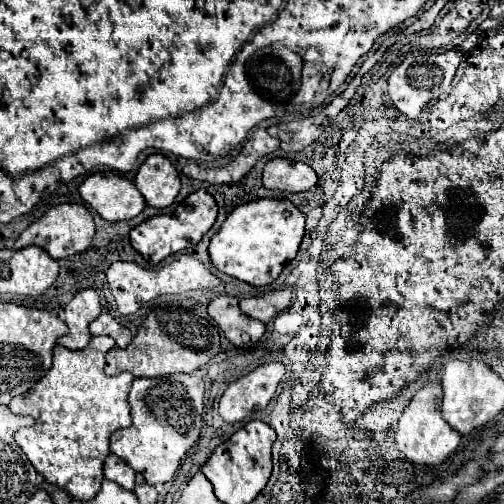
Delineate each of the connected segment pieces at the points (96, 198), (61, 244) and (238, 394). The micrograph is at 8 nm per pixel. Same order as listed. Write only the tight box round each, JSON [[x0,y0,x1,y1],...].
[[79,172,145,222],[15,204,95,260],[219,360,285,424]]

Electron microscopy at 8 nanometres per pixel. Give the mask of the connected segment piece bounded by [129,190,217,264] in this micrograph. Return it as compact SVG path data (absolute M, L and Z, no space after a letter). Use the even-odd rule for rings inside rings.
M197 190L193 194L187 196L185 204L181 204L173 214L161 214L161 216L153 216L145 222L141 222L139 226L135 226L131 230L131 246L149 262L149 264L159 264L163 258L167 258L169 254L181 252L189 246L193 246L193 242L199 242L203 238L203 234L209 232L209 228L213 226L215 218L217 218L217 202L215 198L207 192L207 190ZM185 204L191 204L193 210L187 212Z

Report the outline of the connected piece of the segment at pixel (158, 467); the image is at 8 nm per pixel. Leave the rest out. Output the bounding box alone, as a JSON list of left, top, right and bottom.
[111,374,203,484]

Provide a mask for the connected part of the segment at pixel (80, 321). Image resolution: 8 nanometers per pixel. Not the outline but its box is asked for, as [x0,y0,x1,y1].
[59,290,101,350]

